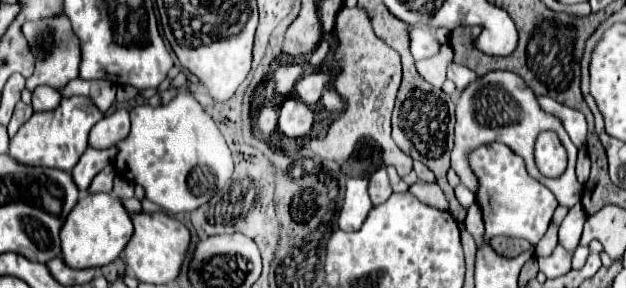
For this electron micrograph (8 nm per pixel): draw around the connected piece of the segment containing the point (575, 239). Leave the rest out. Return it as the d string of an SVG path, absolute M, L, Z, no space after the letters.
M577 204L575 208L569 210L569 214L565 216L565 220L561 223L558 232L558 242L568 251L573 252L579 244L581 232L583 232L583 224L585 224L585 210L581 208L581 204Z

